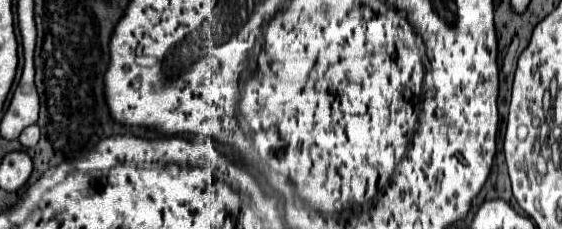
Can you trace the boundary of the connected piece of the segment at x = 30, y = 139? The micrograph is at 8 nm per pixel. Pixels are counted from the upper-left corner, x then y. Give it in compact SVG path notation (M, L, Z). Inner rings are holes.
M28 126L22 134L20 134L20 144L24 146L24 148L32 148L32 146L36 146L38 144L38 138L40 138L40 130L38 130L38 126Z

